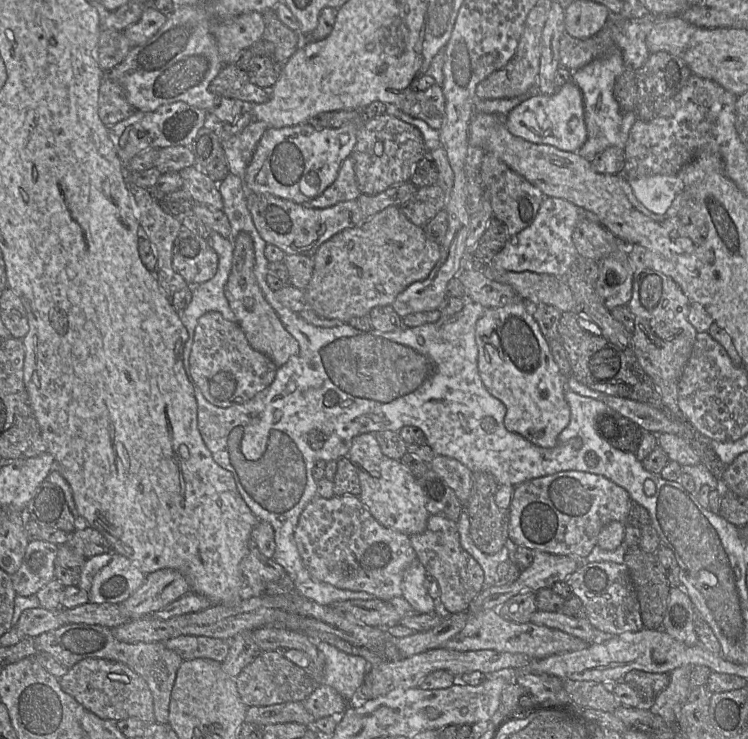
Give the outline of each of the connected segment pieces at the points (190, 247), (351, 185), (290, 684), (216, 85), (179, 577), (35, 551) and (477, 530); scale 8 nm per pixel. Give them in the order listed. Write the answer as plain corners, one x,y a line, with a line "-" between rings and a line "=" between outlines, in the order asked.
182,226
174,241
172,264
174,271
193,287
214,277
218,268
218,256
208,239
=
349,156
342,162
335,181
322,194
304,205
312,208
328,208
342,201
357,200
360,194
354,160
=
281,651
261,652
235,679
241,700
247,707
269,706
283,702
304,701
316,688
313,678
306,670
297,666
=
234,64
225,65
212,80
209,90
217,97
239,99
251,103
265,103
270,92
250,82
246,71
=
160,569
146,575
143,584
119,605
130,620
161,610
190,592
185,577
174,569
=
41,539
28,543
20,568
11,575
16,595
24,597
34,595
55,578
57,551
56,544
=
472,472
472,487
469,498
463,503
470,522
470,536
475,546
486,554
495,554
505,545
509,532
509,509
501,509
495,503
499,483
486,472

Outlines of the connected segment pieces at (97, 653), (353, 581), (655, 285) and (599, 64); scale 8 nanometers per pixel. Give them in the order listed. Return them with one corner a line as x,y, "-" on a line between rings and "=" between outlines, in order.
85,623
65,624
34,637
33,642
38,653
50,654
66,668
71,668
87,658
100,658
125,664
147,683
153,696
155,722
169,722
171,692
183,659
176,652
166,648
163,642
120,642
112,635
111,628
=
334,495
331,498
316,496
301,513
294,540
303,564
312,578
337,588
368,592
383,601
402,596
403,573
417,558
409,536
380,524
359,497
354,495
=
640,244
627,245
627,253
634,270
632,296
627,304
634,315
632,344
634,354
646,374
659,390
666,415
683,425
683,439
699,456
702,464
717,479
723,480
726,468
711,447
712,439
701,434
678,406
678,384
683,370
691,356
697,331
688,321
690,300
679,285
662,272
646,268
646,249
=
613,46
605,54
595,58
584,67
572,71
570,80
581,90
584,102
584,120
587,128
587,140
577,151
578,154
591,161
594,156
607,147
624,149
629,131
636,121
634,111
623,112
613,95
616,79
625,70
621,52

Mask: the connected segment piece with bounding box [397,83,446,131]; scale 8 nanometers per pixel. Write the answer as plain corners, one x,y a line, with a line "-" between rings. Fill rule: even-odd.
437,83
424,91
411,91
397,106
413,118
425,121
435,130
439,131
442,127
446,100
442,86

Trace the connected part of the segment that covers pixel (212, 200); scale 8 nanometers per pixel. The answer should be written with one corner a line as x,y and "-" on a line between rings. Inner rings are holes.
196,166
184,168
178,173
183,180
182,188
190,193
195,203
210,209
223,209
223,199
217,182
211,180

